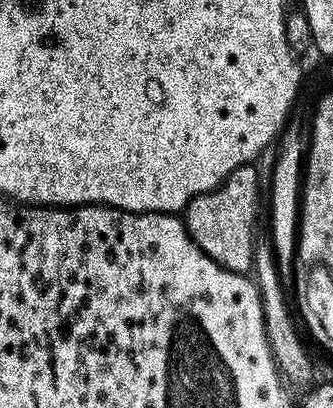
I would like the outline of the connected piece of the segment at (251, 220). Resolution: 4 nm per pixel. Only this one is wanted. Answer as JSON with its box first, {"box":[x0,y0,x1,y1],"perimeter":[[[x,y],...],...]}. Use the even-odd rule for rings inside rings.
{"box":[183,163,257,274],"perimeter":[[[250,163],[231,171],[231,175],[227,175],[218,189],[191,198],[183,210],[183,220],[193,242],[211,259],[215,259],[215,263],[219,263],[222,269],[232,273],[248,274],[253,268],[253,232],[257,229],[257,167]]]}

